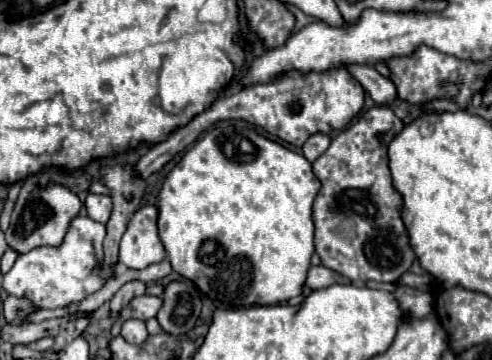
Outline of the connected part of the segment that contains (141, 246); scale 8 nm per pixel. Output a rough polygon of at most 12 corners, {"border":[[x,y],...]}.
{"border":[[157,207],[135,211],[121,239],[119,263],[145,269],[165,257]]}

